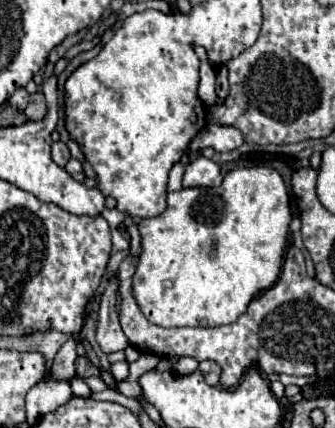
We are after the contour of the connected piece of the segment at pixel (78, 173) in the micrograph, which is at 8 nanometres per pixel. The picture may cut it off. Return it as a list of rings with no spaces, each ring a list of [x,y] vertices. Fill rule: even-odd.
[[[71,159],[71,161],[65,165],[65,169],[67,169],[67,173],[69,173],[73,179],[77,179],[77,181],[85,181],[85,173],[83,173],[83,165],[81,165],[81,161]]]

